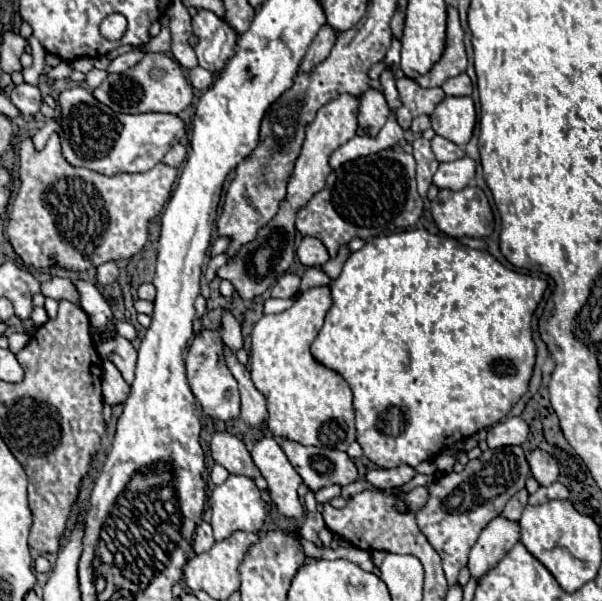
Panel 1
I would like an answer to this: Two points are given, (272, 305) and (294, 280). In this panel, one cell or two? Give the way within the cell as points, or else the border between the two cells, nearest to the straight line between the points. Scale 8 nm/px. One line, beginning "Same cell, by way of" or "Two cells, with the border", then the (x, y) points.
Two cells, with the border (269, 296), (271, 298), (287, 299), (292, 298), (298, 292)

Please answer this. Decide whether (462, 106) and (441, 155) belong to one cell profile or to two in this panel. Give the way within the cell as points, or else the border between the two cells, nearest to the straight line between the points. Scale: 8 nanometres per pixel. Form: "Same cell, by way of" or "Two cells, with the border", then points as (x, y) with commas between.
Two cells, with the border (436, 134), (441, 135), (446, 139), (449, 139), (450, 141), (452, 141), (452, 143), (456, 143), (456, 145), (464, 147)

